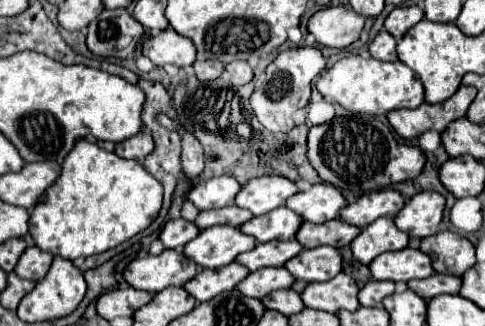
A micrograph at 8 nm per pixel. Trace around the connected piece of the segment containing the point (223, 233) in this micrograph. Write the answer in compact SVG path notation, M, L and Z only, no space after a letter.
M213 225L189 241L183 253L203 269L217 269L233 263L239 253L249 251L253 245L255 239L241 233L237 227Z

